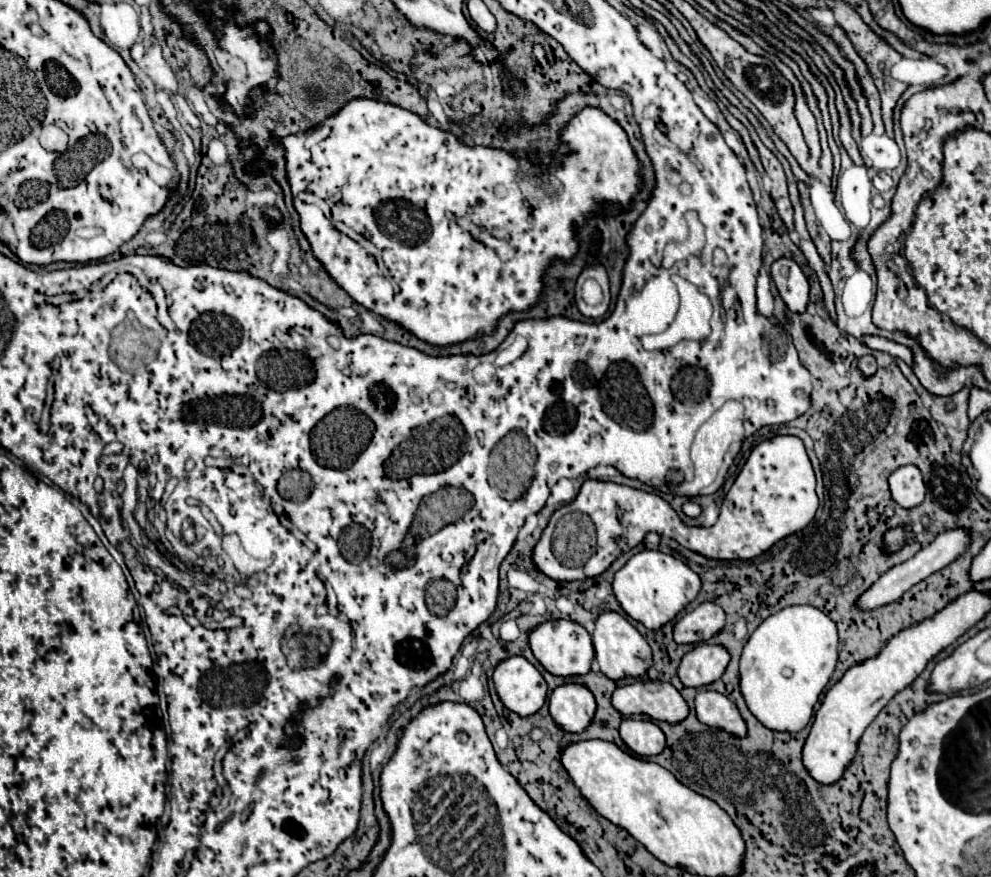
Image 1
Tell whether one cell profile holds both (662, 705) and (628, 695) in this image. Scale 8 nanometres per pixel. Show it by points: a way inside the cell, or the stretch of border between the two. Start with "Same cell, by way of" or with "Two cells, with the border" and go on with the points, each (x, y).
Same cell, by way of (645, 706)

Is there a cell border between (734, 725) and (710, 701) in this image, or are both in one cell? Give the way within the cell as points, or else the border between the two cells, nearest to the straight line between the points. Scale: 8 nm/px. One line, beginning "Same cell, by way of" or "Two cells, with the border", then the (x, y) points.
Same cell, by way of (718, 717)

